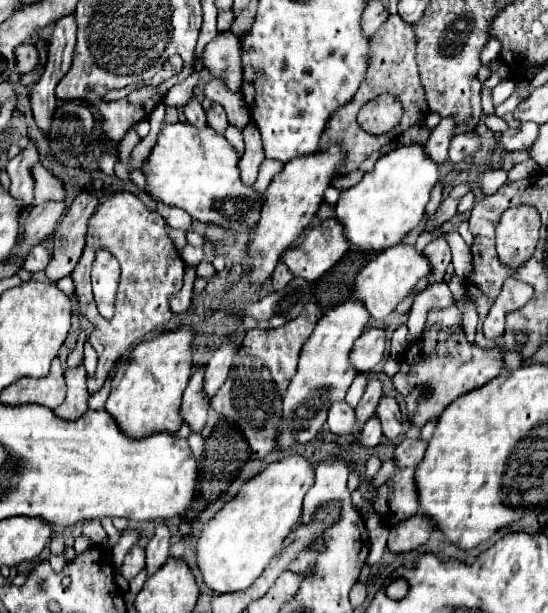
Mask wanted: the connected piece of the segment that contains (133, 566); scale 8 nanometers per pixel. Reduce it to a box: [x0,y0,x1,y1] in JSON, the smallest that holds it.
[121,544,145,580]

